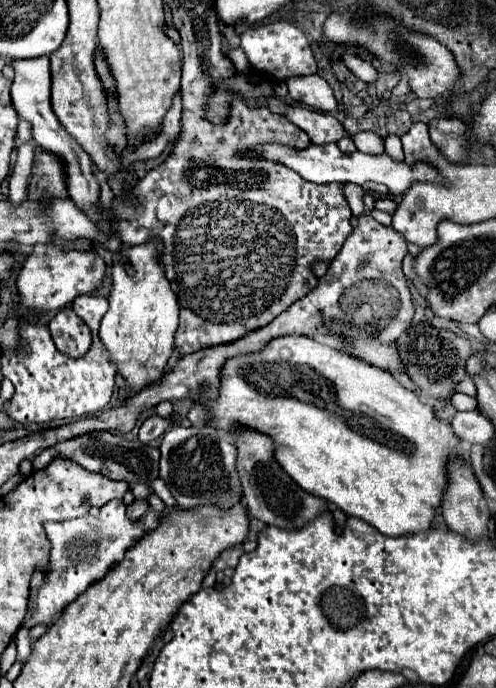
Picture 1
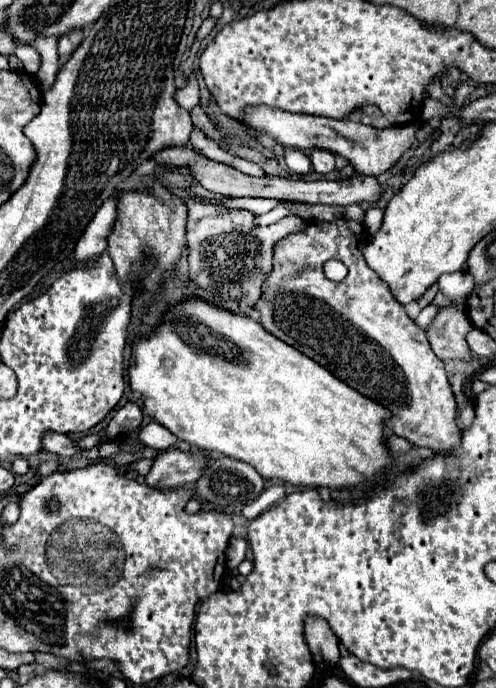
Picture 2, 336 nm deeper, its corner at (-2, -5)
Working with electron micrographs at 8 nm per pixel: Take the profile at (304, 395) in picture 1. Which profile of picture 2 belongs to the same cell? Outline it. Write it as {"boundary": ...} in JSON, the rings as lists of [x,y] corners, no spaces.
{"boundary":[[[184,298],[180,302],[176,302],[174,306],[168,306],[168,310],[162,316],[160,326],[150,334],[150,338],[134,338],[132,342],[132,358],[134,364],[130,364],[128,376],[130,376],[130,388],[132,391],[140,392],[142,400],[144,400],[144,412],[154,418],[156,422],[160,422],[162,426],[166,426],[178,440],[186,440],[188,444],[202,448],[202,450],[218,450],[224,456],[242,460],[250,466],[254,466],[260,476],[268,478],[268,480],[282,480],[288,482],[292,486],[326,486],[326,488],[352,488],[362,484],[366,478],[372,478],[378,472],[384,472],[390,464],[392,458],[388,454],[388,448],[384,444],[384,420],[388,420],[388,410],[380,408],[380,404],[368,400],[366,396],[360,396],[356,390],[348,388],[344,382],[336,380],[336,376],[332,376],[326,368],[320,368],[320,364],[316,364],[314,360],[310,360],[308,356],[300,354],[296,348],[284,344],[282,340],[278,340],[276,336],[272,336],[270,332],[266,332],[262,328],[260,322],[252,320],[250,316],[240,316],[234,314],[230,310],[218,308],[210,302],[206,302],[204,298]]]}

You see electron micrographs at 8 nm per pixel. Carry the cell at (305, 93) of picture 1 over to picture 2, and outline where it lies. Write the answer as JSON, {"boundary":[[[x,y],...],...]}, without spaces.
{"boundary":[[[312,150],[310,152],[310,160],[312,166],[318,174],[328,174],[334,170],[334,156],[332,152],[320,152],[320,150]]]}

